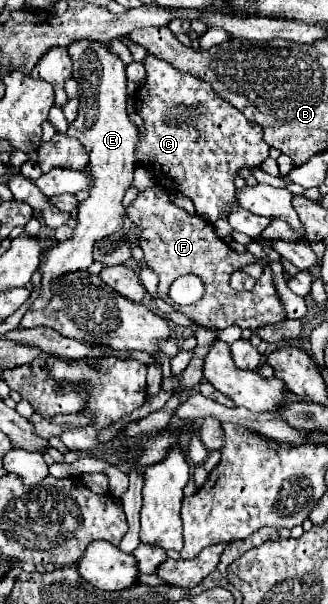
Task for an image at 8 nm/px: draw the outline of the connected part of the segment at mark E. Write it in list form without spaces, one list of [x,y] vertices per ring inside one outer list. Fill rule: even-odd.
[[[76,41],[68,47],[70,59],[74,63],[74,79],[78,83],[78,95],[80,95],[80,109],[76,121],[68,127],[66,135],[78,139],[82,147],[86,149],[90,163],[88,169],[94,177],[94,185],[90,189],[90,195],[86,201],[78,205],[78,217],[76,227],[72,235],[66,241],[58,241],[52,247],[46,249],[40,261],[40,275],[42,275],[42,289],[38,299],[30,305],[32,311],[44,309],[52,293],[54,279],[74,273],[74,271],[86,271],[94,259],[92,249],[98,239],[104,239],[110,233],[116,233],[122,227],[124,221],[124,207],[122,197],[124,191],[132,185],[132,175],[136,169],[136,157],[134,149],[138,143],[138,127],[130,121],[126,111],[128,91],[126,91],[126,65],[112,55],[104,43],[92,43],[92,41]]]

